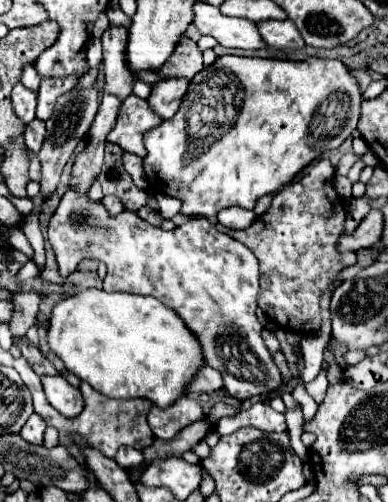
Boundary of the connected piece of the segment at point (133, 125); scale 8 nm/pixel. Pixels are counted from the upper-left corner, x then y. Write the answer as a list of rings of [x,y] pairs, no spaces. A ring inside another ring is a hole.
[[[129,95],[123,105],[117,119],[115,129],[109,133],[109,141],[117,143],[121,149],[131,151],[139,157],[147,155],[147,149],[143,147],[143,135],[151,129],[163,123],[165,119],[155,115],[155,111],[149,107],[149,103],[141,97]]]

